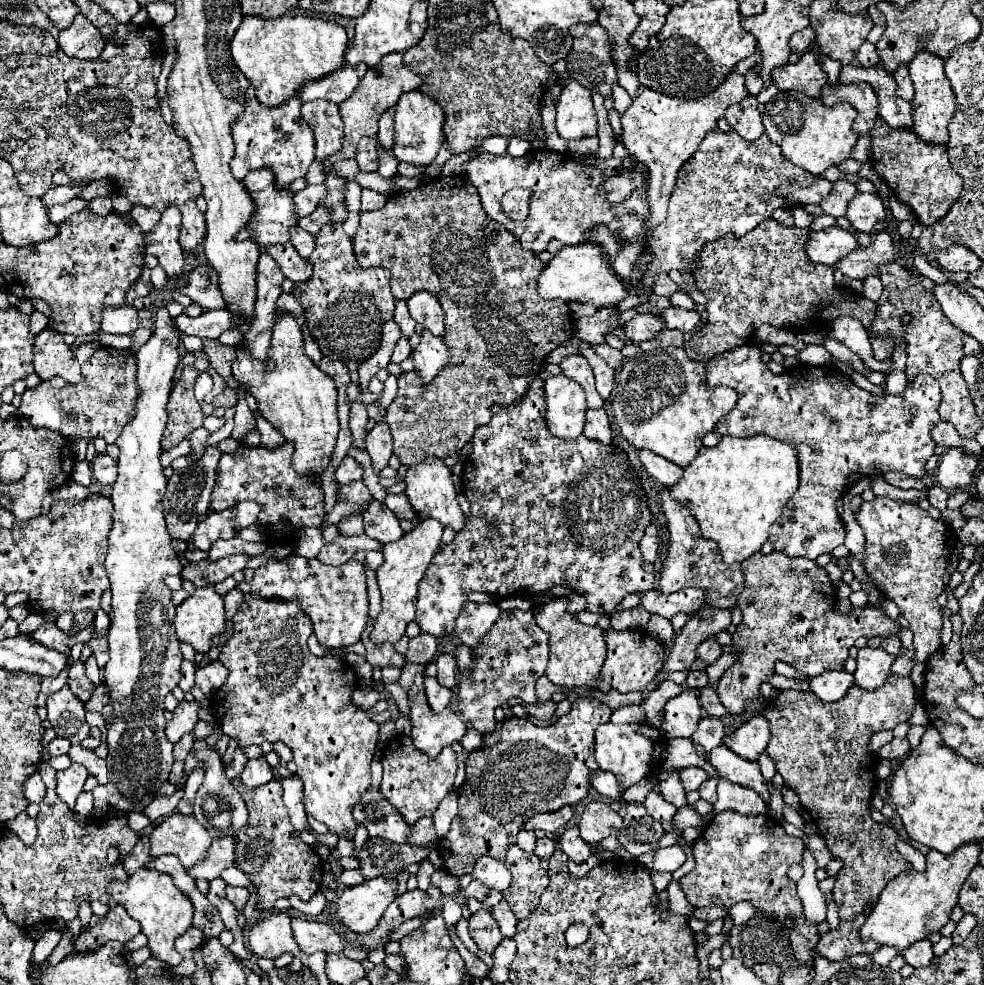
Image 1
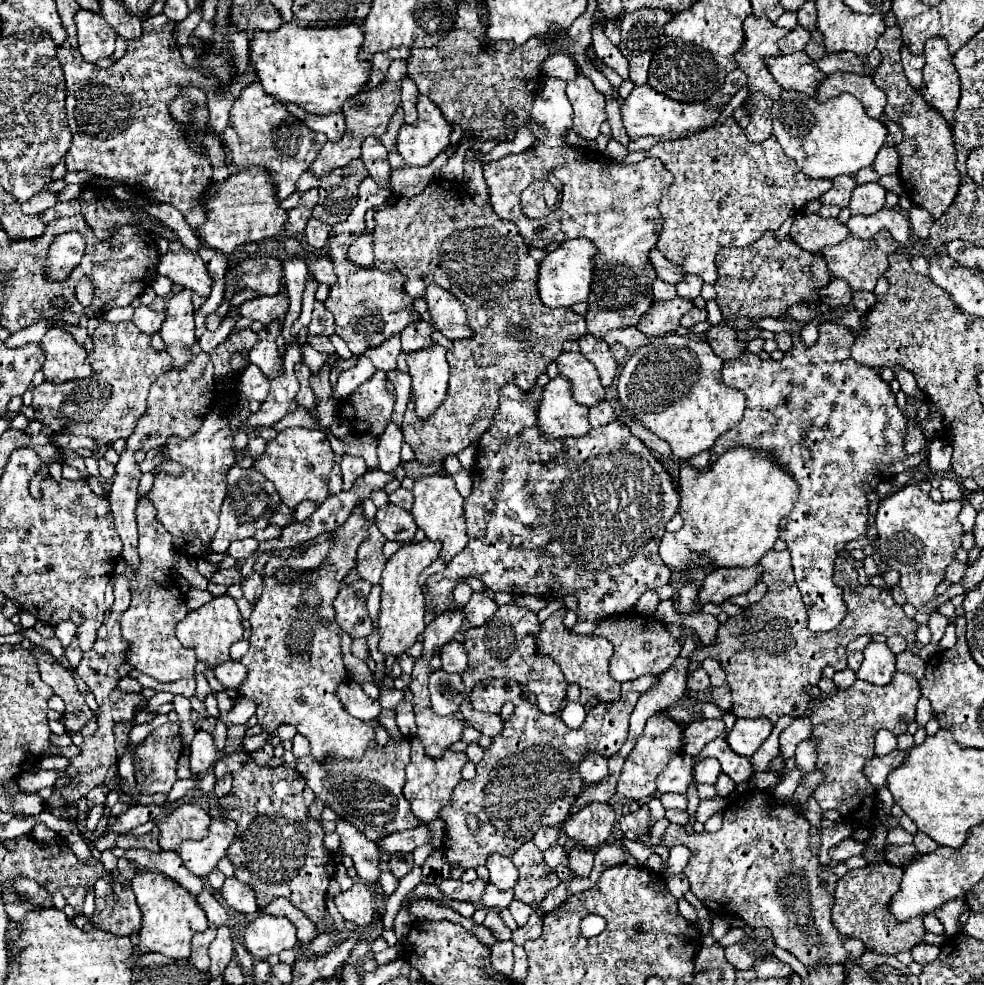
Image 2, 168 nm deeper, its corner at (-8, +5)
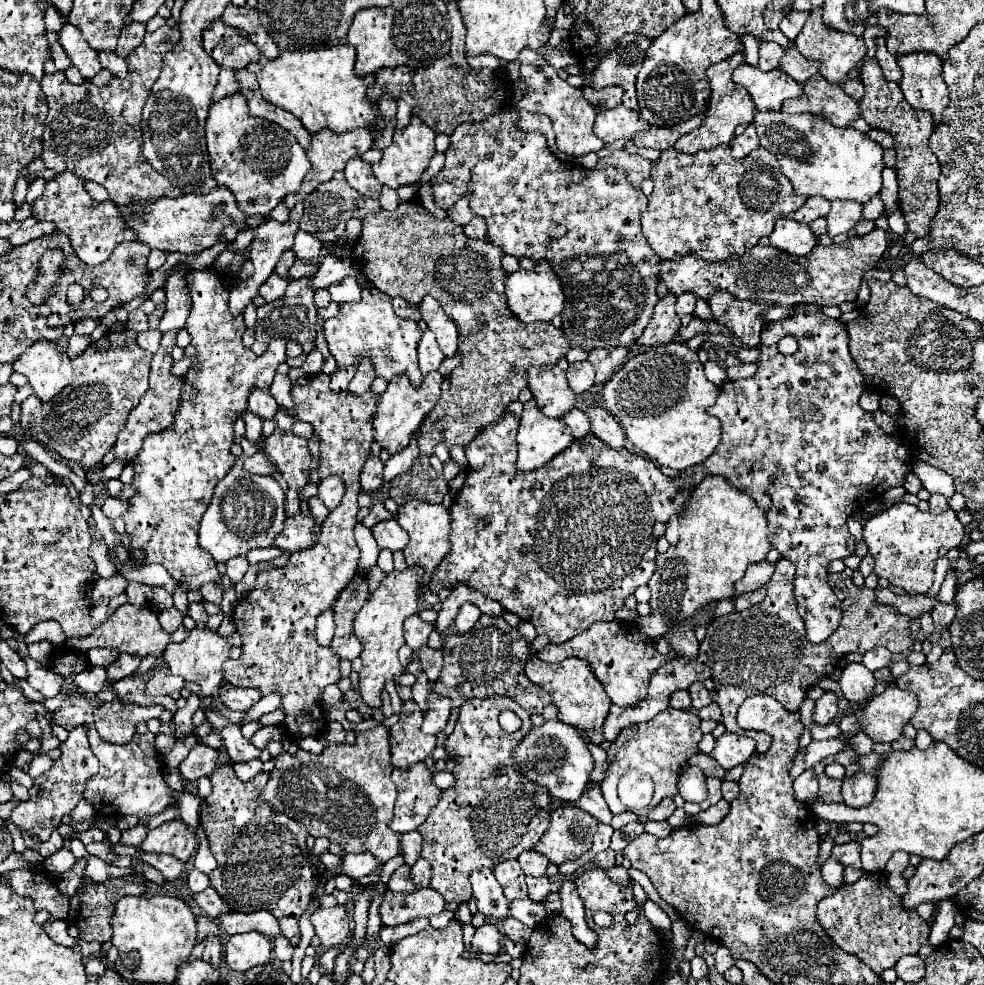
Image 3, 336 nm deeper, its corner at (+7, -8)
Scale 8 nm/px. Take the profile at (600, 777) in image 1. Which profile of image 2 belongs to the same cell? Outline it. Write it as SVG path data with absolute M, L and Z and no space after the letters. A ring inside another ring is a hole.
M596 752L584 756L578 772L580 772L580 778L584 780L584 784L598 784L600 780L604 780L608 776L606 756L598 756Z

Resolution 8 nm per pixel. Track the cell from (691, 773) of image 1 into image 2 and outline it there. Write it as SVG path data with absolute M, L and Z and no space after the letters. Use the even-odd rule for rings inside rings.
M704 758L702 762L698 762L696 766L696 782L698 784L716 784L720 774L720 764L716 758Z

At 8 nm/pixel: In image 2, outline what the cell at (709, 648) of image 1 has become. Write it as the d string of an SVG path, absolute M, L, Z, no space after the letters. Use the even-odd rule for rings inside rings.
M710 658L704 660L702 668L708 672L712 686L724 686L726 684L726 674L724 674L724 670L720 668L720 664L716 660L710 660Z

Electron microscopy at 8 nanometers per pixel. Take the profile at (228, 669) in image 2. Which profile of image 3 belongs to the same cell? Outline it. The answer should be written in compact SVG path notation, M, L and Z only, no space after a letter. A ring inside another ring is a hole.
M221 685L219 699L231 709L245 711L261 699L261 693L257 693L255 689L243 689L243 687L235 687L235 685Z

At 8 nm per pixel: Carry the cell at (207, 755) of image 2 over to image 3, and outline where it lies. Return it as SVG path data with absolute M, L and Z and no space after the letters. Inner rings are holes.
M197 743L189 751L187 759L181 761L179 773L187 781L197 781L199 777L207 777L213 773L213 769L217 767L217 759L219 759L219 753L215 749Z

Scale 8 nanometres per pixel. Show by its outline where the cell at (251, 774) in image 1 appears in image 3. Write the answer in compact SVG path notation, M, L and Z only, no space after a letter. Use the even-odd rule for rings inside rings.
M233 723L225 725L221 729L221 737L225 741L225 749L227 749L227 755L235 761L235 763L247 763L251 759L257 759L259 757L259 749L255 749L249 739L245 739L241 735L241 729Z

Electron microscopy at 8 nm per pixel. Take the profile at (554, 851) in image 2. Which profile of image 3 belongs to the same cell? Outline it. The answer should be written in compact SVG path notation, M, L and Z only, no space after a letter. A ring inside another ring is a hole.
M547 875L527 877L527 887L529 887L529 899L531 901L543 901L551 893L551 883L549 883Z

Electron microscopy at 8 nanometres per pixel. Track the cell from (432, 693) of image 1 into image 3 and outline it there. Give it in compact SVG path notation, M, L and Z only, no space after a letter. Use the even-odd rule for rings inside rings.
M431 691L427 705L429 705L429 709L423 715L421 731L437 735L447 725L447 719L449 719L449 713L451 713L451 701L449 701L449 697L441 697L435 691Z

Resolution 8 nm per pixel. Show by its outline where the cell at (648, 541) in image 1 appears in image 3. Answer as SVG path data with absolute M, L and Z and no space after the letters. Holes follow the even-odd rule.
M709 475L697 485L687 507L667 522L664 536L671 543L671 547L665 553L657 555L655 559L657 571L653 573L647 585L651 591L649 603L653 607L653 613L649 617L639 617L639 629L649 639L663 637L673 627L681 625L679 621L685 621L687 617L691 617L699 607L731 597L733 583L745 573L745 569L751 563L763 561L767 551L771 549L767 539L765 509L759 507L759 503L751 495L747 495L745 491L739 491L721 475Z

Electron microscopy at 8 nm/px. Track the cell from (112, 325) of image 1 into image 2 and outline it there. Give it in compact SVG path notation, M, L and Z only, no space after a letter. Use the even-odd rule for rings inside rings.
M138 306L132 316L132 322L148 336L160 332L164 320L166 320L166 312L154 312L148 306Z

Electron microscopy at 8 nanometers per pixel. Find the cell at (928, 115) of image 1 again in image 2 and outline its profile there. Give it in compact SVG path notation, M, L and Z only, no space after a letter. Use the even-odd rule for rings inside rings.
M930 38L924 46L924 58L926 66L920 92L948 124L954 124L954 110L960 100L960 78L952 64L948 42L944 38Z

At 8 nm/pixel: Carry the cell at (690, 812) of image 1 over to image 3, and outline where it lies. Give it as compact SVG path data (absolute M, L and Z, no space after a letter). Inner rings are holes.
M645 821L645 833L655 835L655 837L667 837L671 833L671 827L665 821L661 821L661 823L657 823L657 821Z

